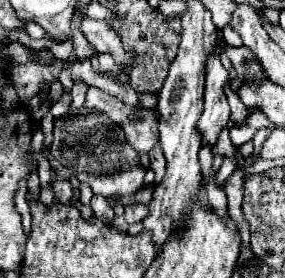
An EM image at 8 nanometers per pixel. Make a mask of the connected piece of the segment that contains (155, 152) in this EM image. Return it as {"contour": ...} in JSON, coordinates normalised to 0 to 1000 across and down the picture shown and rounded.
{"contour":[[[547,518],[547,525],[526,540],[519,561],[526,561],[526,604],[533,604],[540,626],[547,626],[547,662],[561,662],[568,640],[575,640],[575,612],[582,612],[582,568],[575,568],[575,547],[568,547],[561,518]]]}

